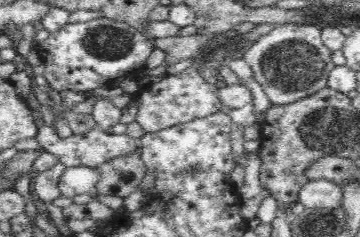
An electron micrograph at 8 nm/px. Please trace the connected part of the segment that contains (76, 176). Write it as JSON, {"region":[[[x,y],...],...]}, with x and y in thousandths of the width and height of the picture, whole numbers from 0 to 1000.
{"region":[[[208,696],[183,705],[164,764],[164,802],[175,831],[206,835],[214,823],[247,819],[267,806],[281,734],[264,705]]]}

